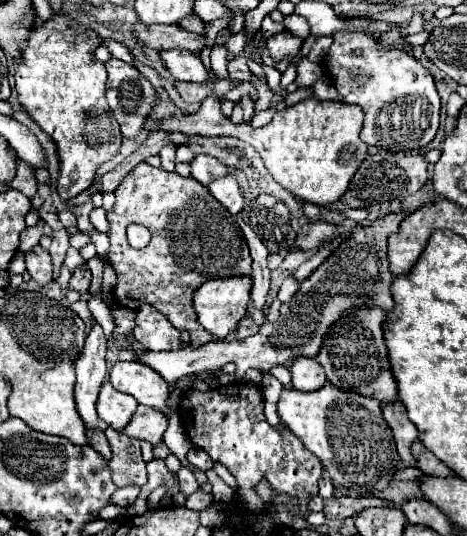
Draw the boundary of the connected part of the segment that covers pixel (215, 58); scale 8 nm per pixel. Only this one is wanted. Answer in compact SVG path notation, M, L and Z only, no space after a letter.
M214 46L212 56L210 56L210 58L212 58L212 70L214 70L214 74L218 76L218 80L222 80L222 78L228 76L228 70L226 70L226 66L228 66L226 54L228 54L226 46Z

